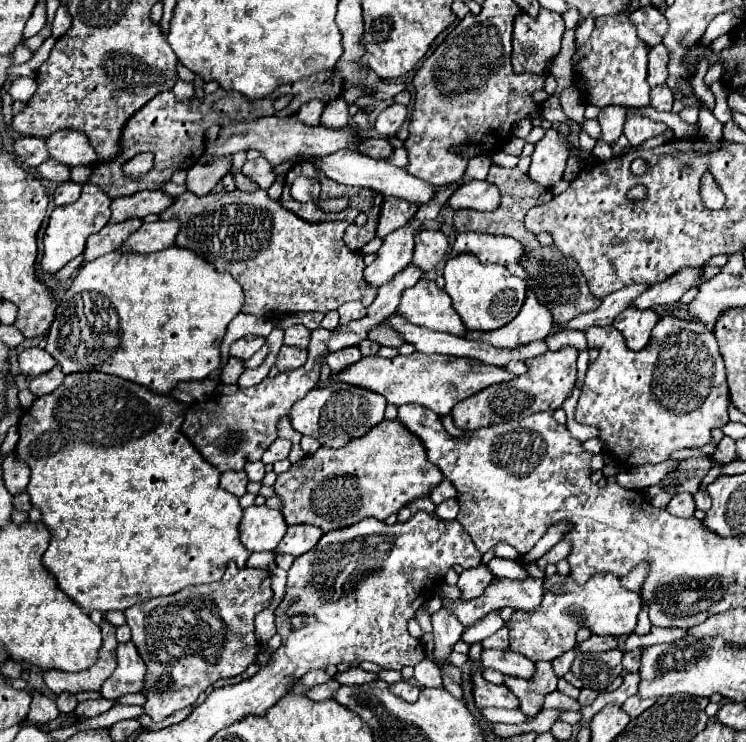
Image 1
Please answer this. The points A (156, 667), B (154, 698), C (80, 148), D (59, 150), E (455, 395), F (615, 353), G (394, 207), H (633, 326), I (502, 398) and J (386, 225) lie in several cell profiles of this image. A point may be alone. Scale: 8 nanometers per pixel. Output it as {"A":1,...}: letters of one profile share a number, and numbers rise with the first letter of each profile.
{"A":1,"B":1,"C":2,"D":2,"E":3,"F":4,"G":5,"H":6,"I":7,"J":5}

